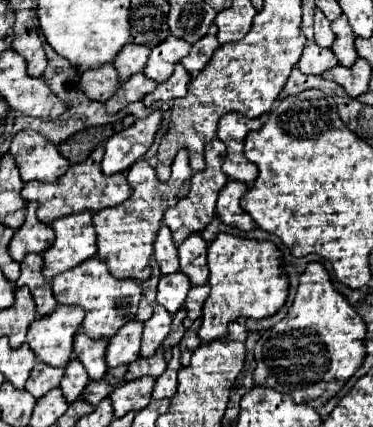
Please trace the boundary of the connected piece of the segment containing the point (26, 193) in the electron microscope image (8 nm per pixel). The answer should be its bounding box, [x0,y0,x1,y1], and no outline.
[21,144,131,224]

